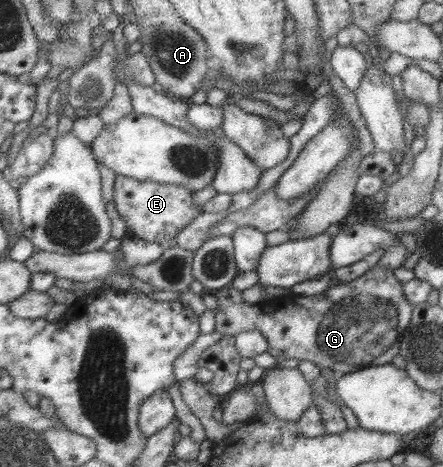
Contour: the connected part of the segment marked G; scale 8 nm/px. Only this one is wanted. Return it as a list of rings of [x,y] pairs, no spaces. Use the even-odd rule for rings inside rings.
[[[369,268],[350,281],[330,286],[315,296],[301,296],[290,292],[255,304],[243,301],[239,290],[232,287],[209,291],[208,293],[218,302],[218,309],[214,310],[214,331],[222,335],[233,335],[251,329],[257,330],[267,341],[267,354],[277,360],[282,361],[286,358],[308,360],[315,368],[330,368],[336,375],[357,372],[357,369],[367,368],[369,365],[390,363],[393,356],[398,353],[398,335],[409,324],[415,304],[411,304],[403,296],[402,286],[393,277],[391,269]]]

